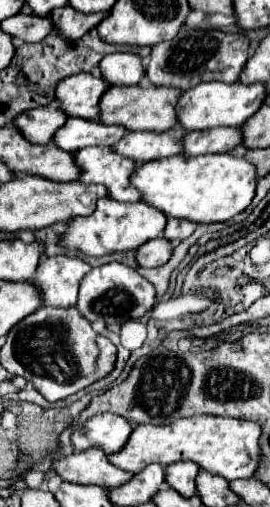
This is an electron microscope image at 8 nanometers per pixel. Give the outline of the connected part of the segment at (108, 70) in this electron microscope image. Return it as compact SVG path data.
M130 52L108 54L100 60L98 68L110 86L134 86L144 76L142 58Z

